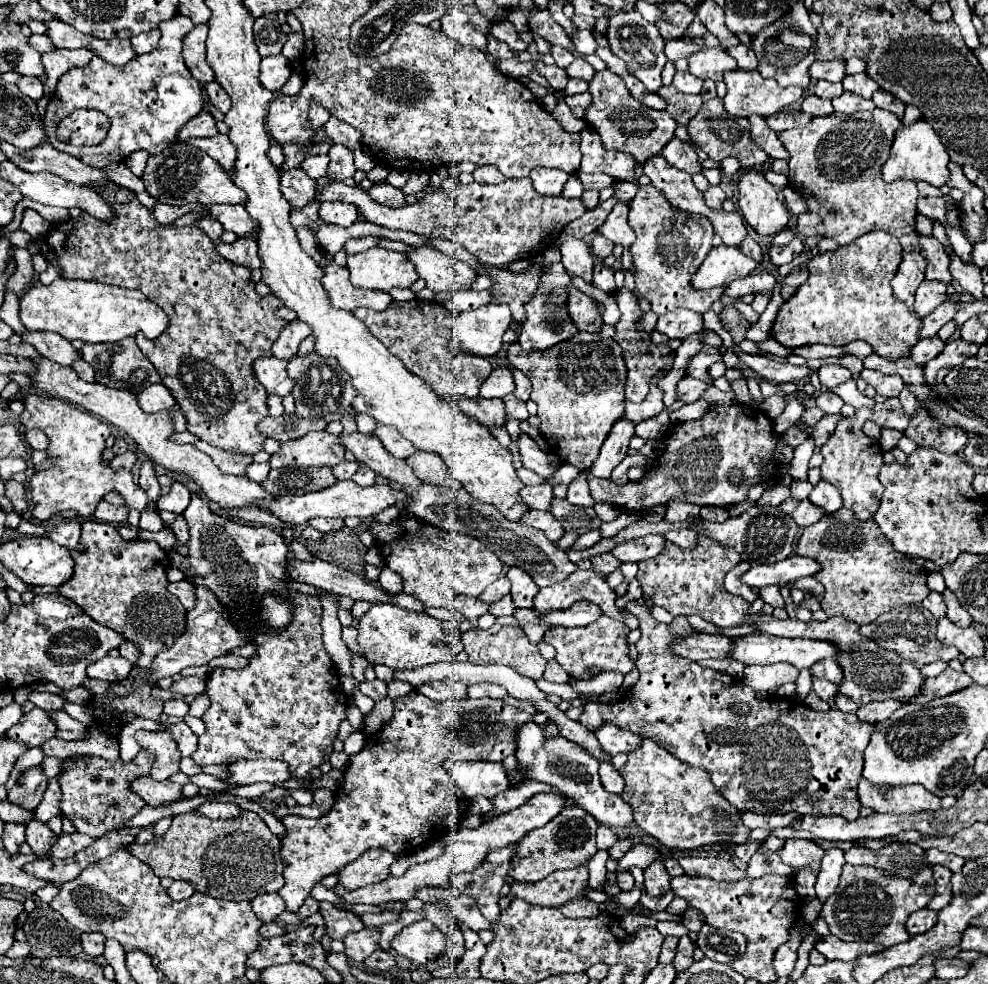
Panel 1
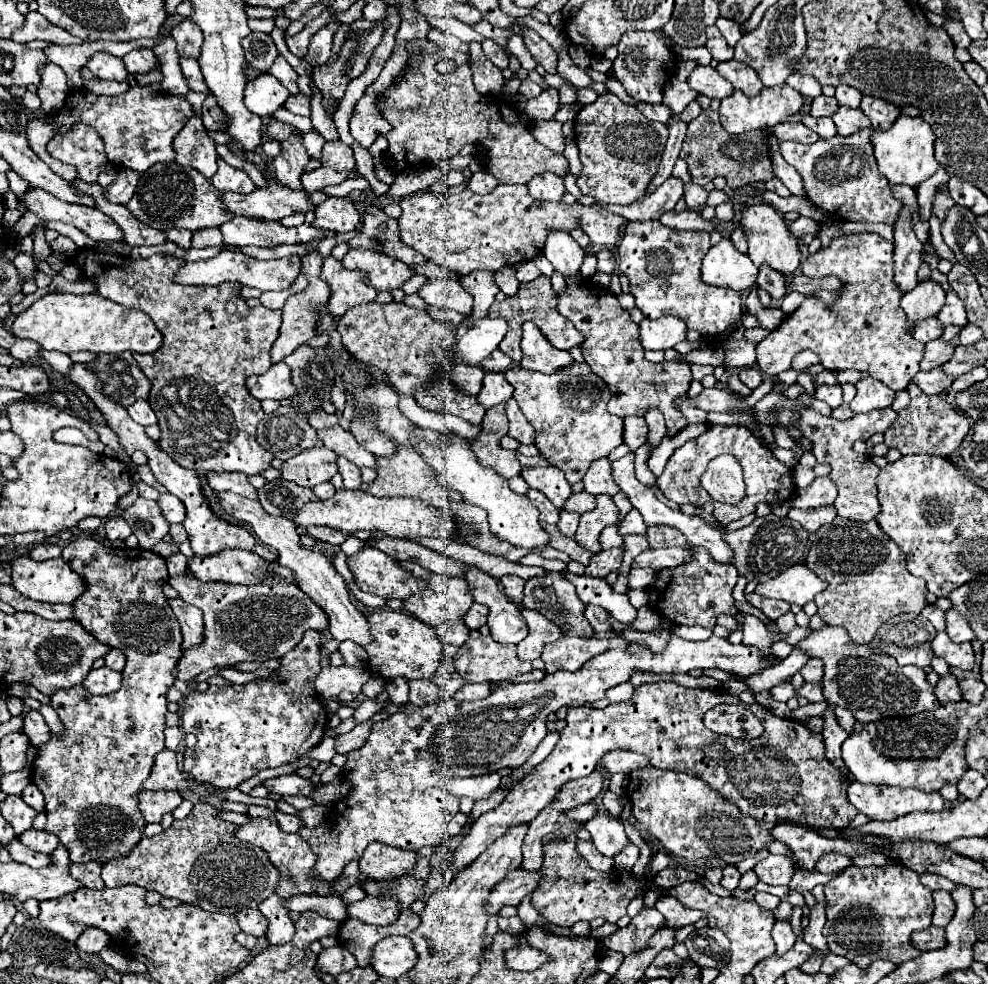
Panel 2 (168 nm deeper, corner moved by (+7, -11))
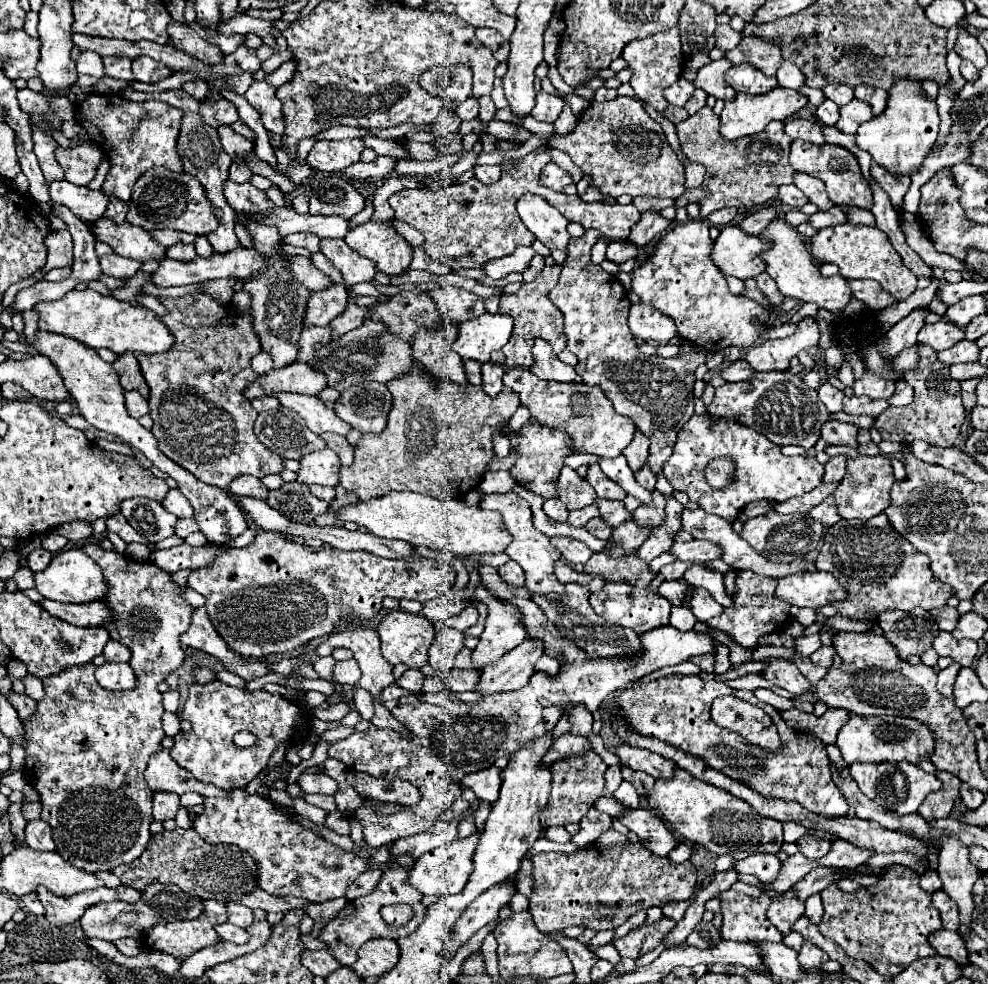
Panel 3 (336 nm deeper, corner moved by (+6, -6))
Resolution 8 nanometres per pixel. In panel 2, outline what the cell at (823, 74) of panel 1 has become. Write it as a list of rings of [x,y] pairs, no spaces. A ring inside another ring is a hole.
[[[793,73],[787,77],[787,85],[791,85],[793,89],[797,89],[803,97],[817,97],[821,95],[821,85],[815,77],[809,77],[809,75],[799,75],[799,73]]]

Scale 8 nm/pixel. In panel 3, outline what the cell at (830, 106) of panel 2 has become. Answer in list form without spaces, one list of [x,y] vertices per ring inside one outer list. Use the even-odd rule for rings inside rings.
[[[824,100],[824,104],[818,106],[816,116],[818,116],[826,126],[834,126],[834,124],[838,122],[840,112],[838,112],[838,106],[836,106],[836,104],[832,104],[830,100]]]

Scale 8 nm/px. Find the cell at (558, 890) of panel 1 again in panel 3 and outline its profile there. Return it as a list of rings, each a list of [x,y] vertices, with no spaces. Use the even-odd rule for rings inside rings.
[[[618,842],[610,846],[580,848],[572,854],[542,852],[532,858],[534,892],[528,912],[540,932],[558,932],[568,926],[594,930],[616,930],[638,910],[664,906],[668,902],[690,900],[696,886],[696,866],[692,862],[676,864],[670,858],[658,858],[642,842]]]

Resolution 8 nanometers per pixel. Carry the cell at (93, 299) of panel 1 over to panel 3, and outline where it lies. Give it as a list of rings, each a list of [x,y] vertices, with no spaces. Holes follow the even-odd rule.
[[[70,290],[64,298],[56,302],[38,302],[36,310],[40,312],[38,326],[46,332],[56,332],[70,336],[94,350],[108,348],[116,354],[126,352],[166,352],[174,344],[174,336],[168,326],[148,308],[122,302],[114,296],[102,296],[94,290]]]

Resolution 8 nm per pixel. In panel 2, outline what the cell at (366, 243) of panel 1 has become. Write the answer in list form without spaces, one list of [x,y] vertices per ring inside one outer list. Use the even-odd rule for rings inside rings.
[[[377,205],[363,207],[363,225],[357,237],[347,241],[351,249],[371,249],[377,253],[385,253],[393,259],[399,259],[407,265],[419,265],[425,261],[421,253],[409,249],[399,239],[397,219],[391,219]]]

